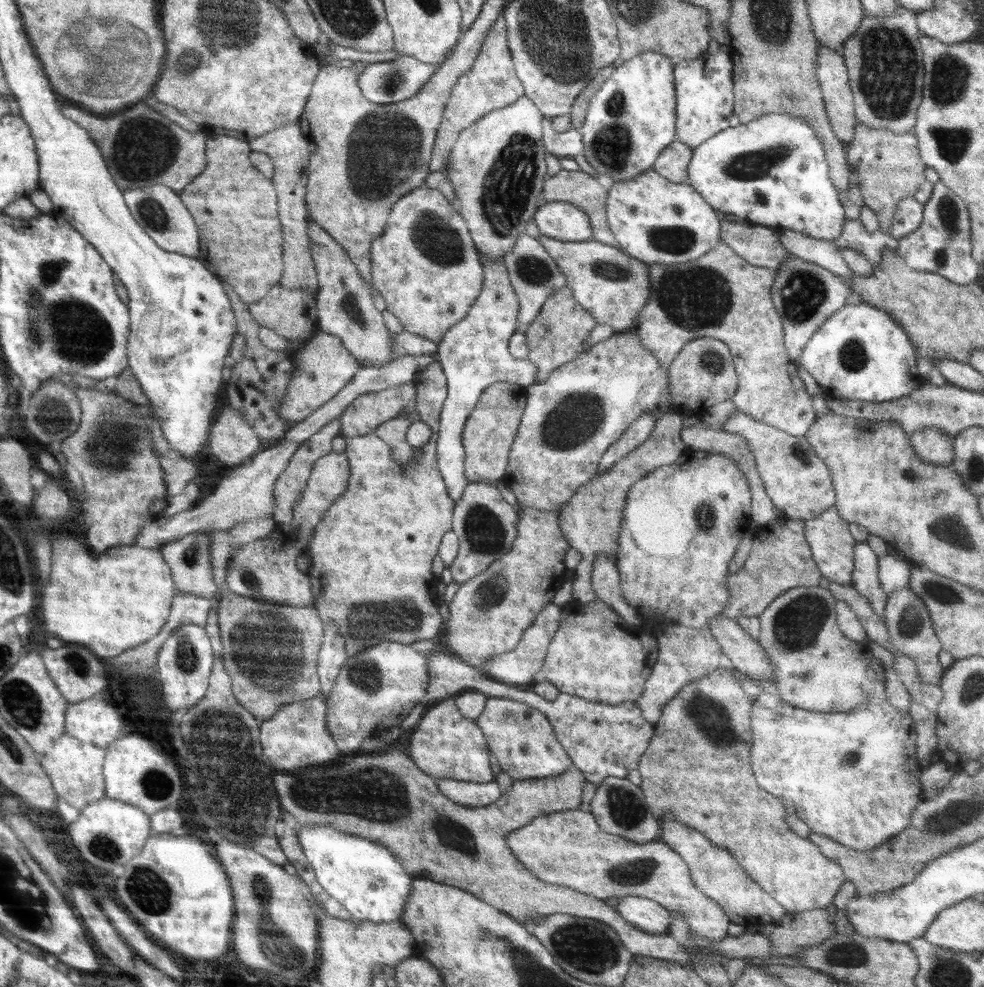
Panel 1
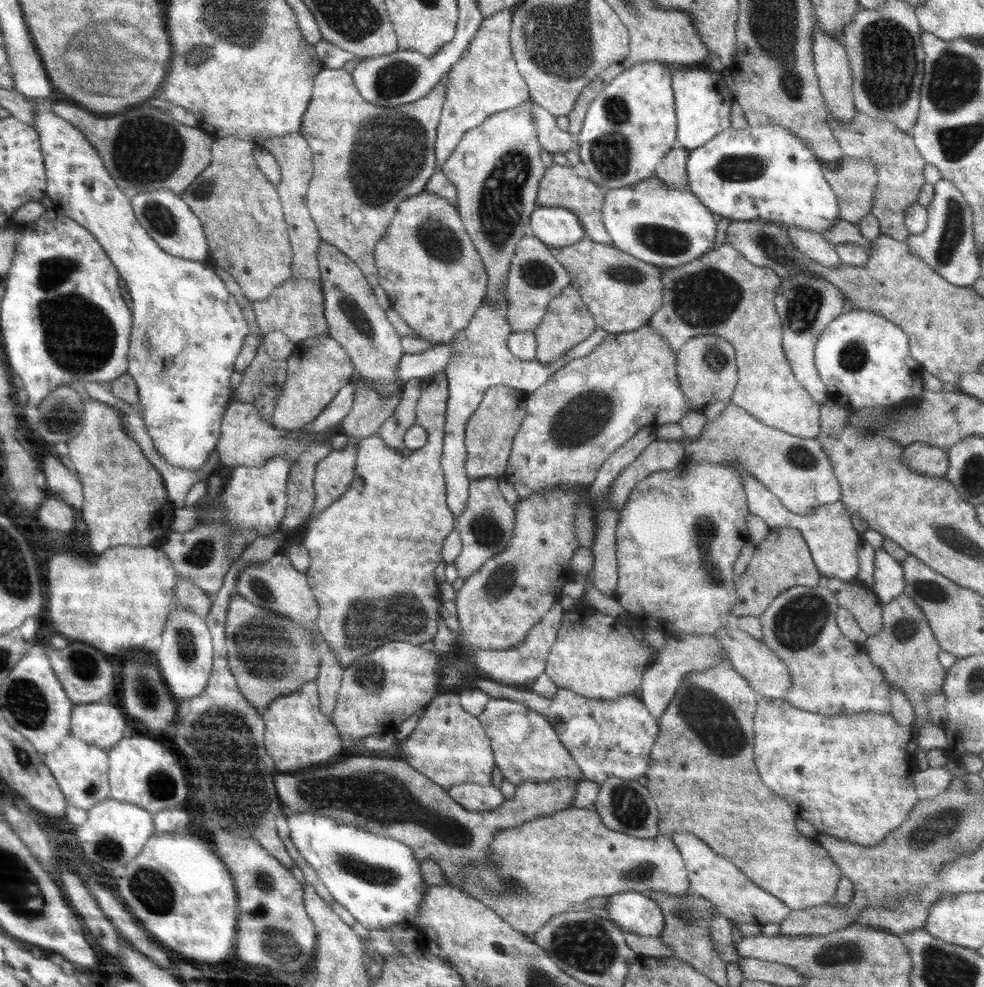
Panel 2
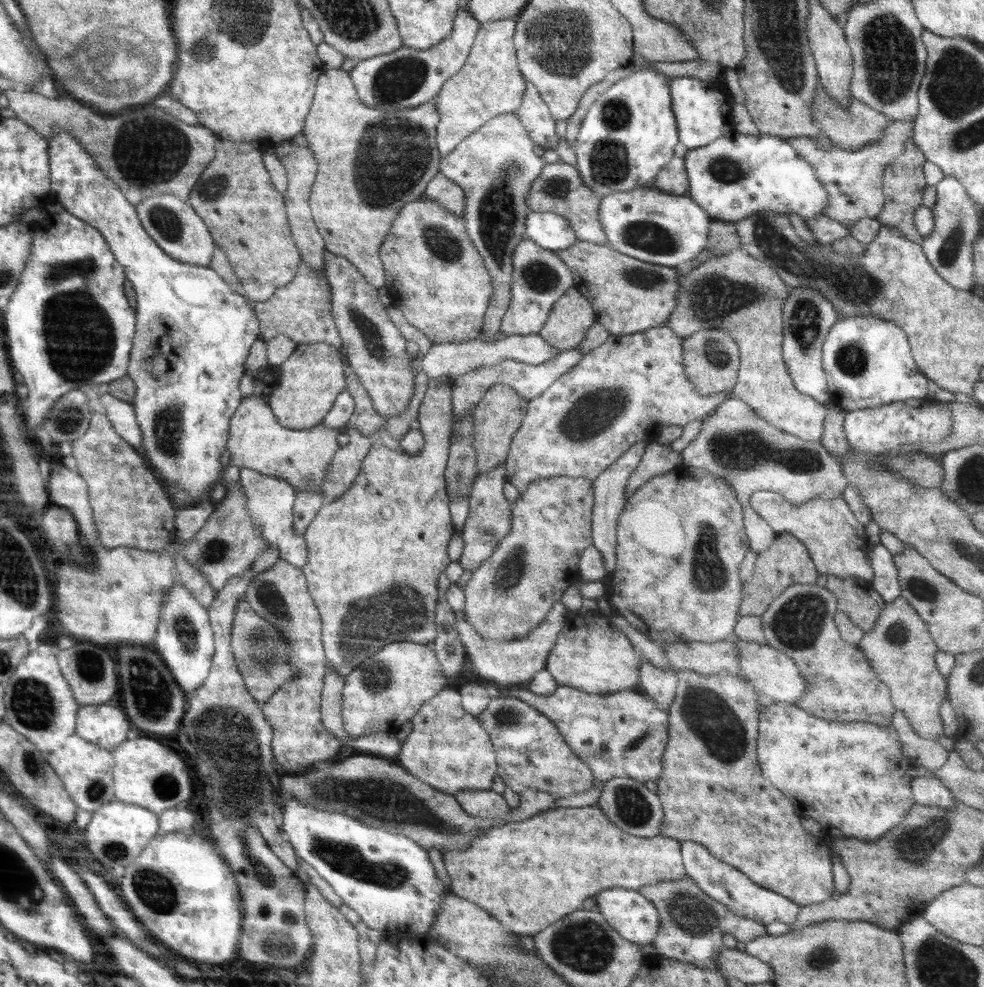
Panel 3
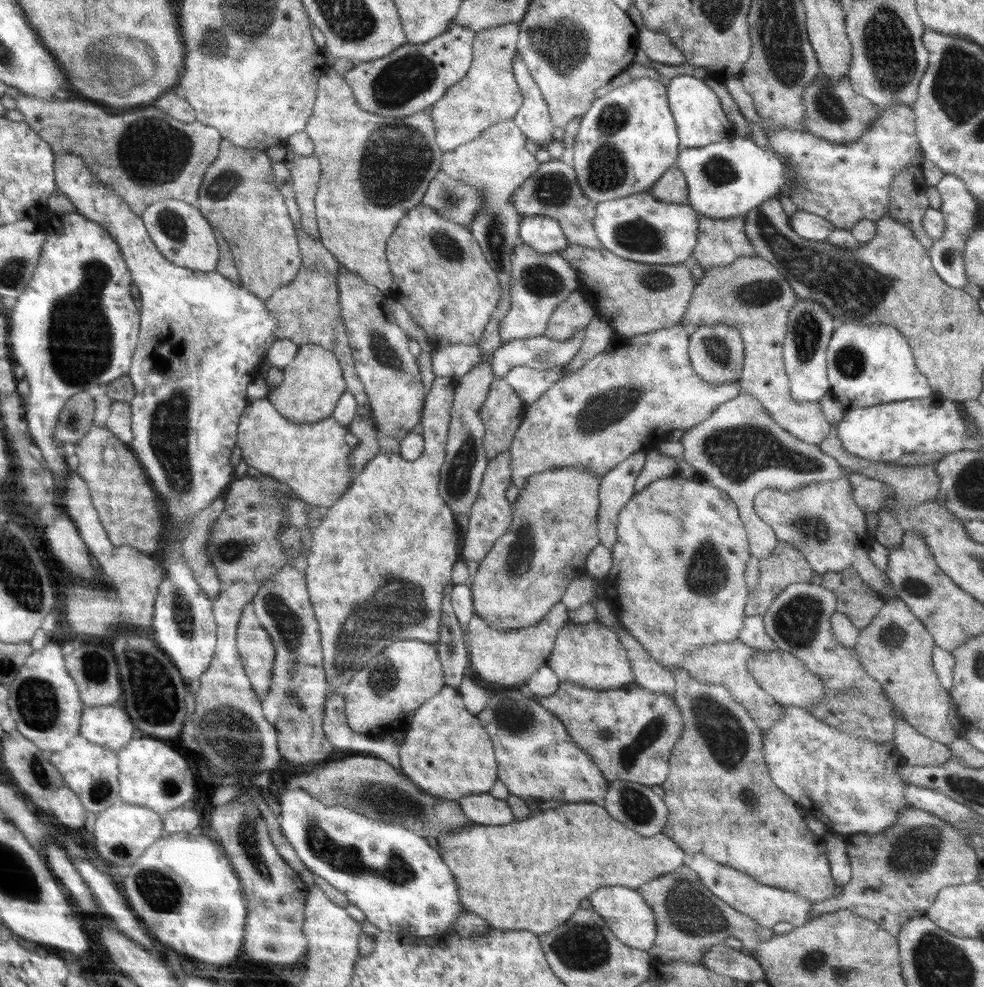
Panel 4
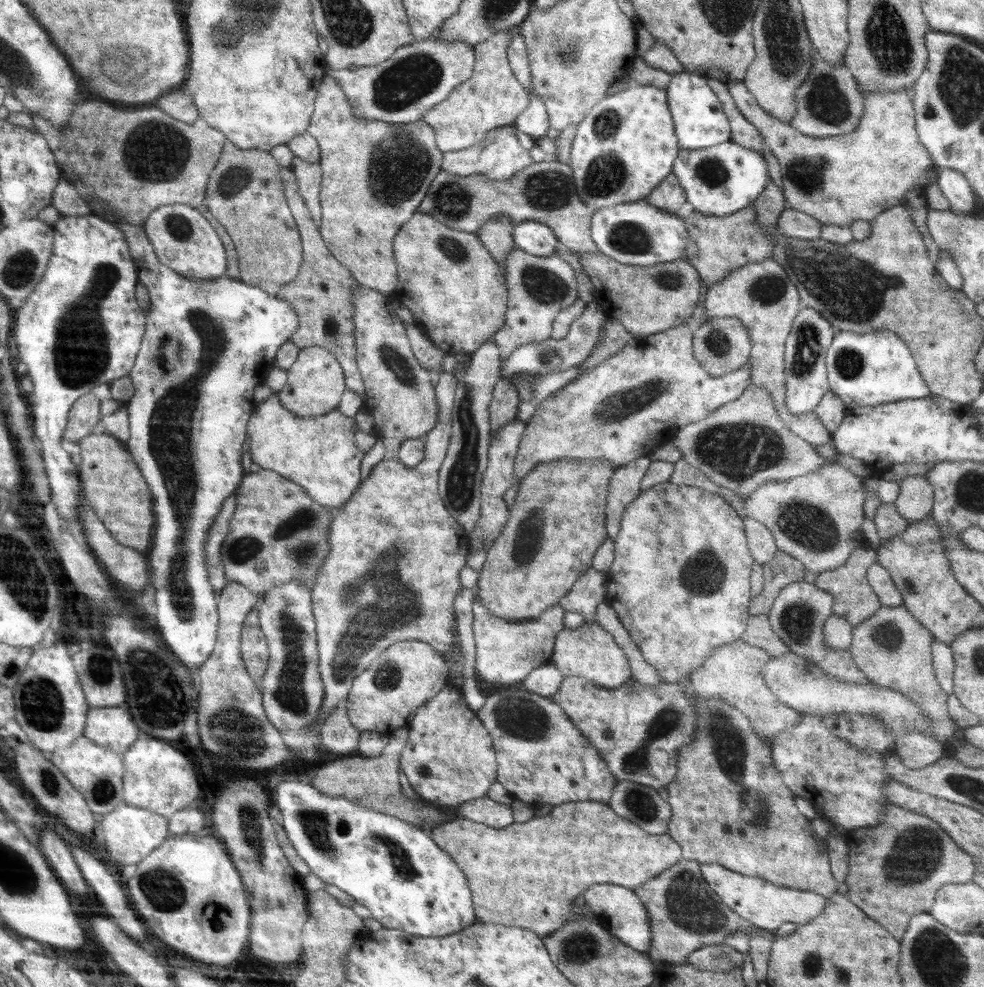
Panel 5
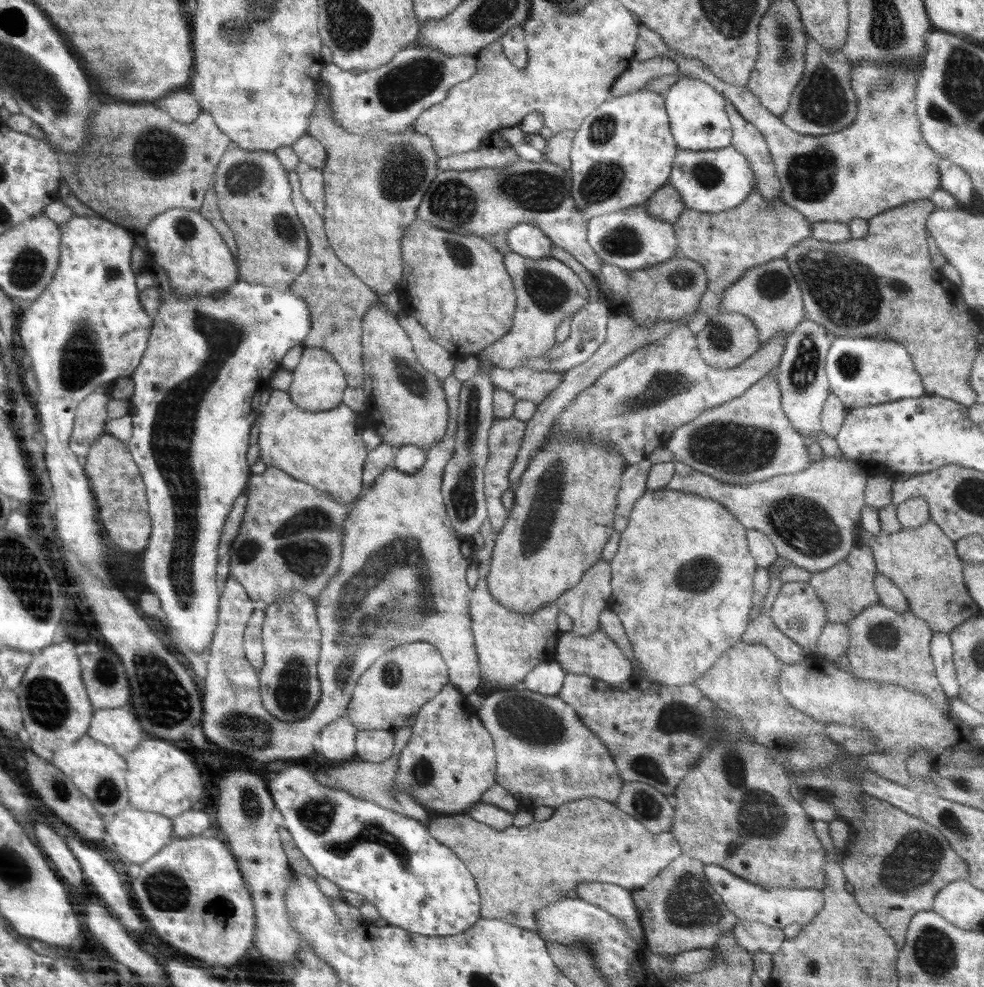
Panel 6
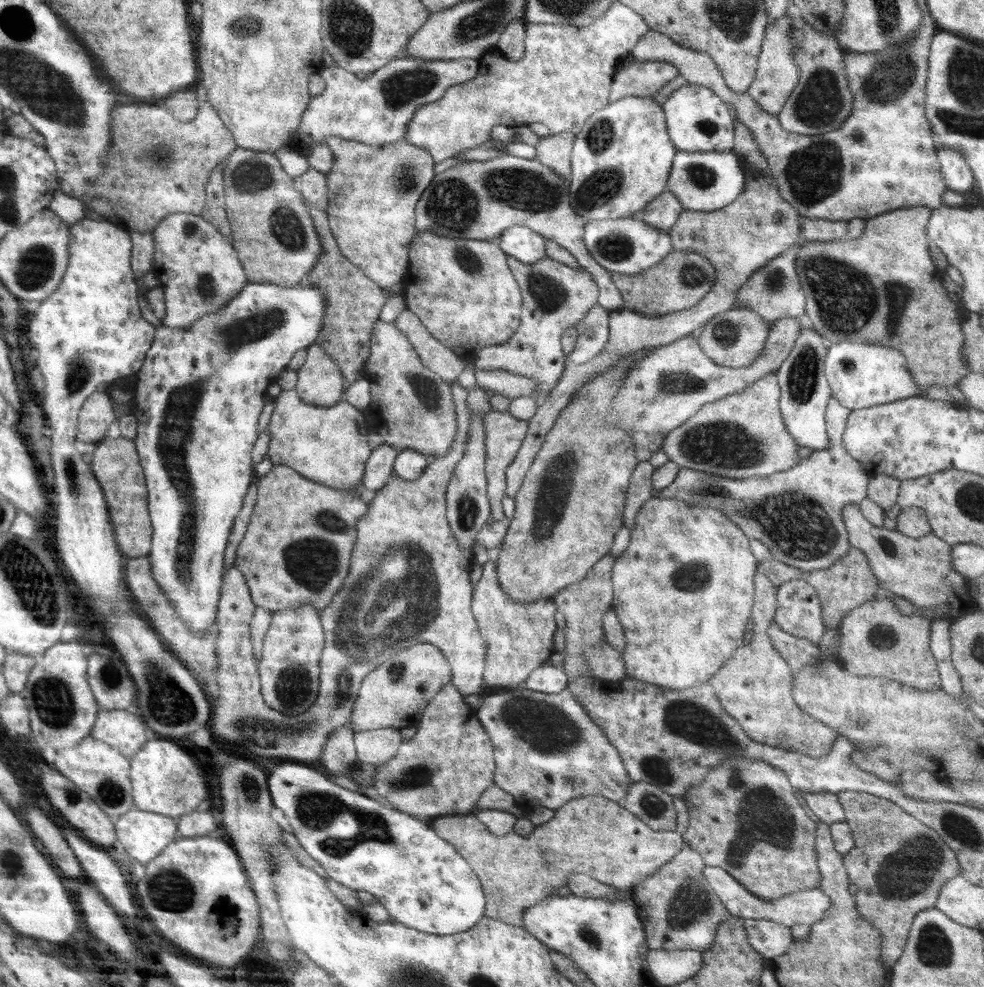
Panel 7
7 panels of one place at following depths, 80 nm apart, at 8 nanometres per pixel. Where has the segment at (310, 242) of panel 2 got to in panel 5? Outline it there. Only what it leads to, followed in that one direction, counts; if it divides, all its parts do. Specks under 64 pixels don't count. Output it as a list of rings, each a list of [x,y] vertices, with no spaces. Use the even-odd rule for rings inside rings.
[[[294,157],[290,169],[296,175],[298,192],[310,209],[311,220],[320,226],[322,220],[322,211],[320,208],[320,187],[322,180],[321,166],[318,162],[310,162]]]

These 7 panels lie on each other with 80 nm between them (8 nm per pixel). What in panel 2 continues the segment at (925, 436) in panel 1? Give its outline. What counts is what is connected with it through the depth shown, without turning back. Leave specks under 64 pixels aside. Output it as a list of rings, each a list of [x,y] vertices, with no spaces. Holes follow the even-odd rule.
[[[919,440],[904,448],[902,460],[926,476],[945,476],[949,467],[946,448],[938,448]]]

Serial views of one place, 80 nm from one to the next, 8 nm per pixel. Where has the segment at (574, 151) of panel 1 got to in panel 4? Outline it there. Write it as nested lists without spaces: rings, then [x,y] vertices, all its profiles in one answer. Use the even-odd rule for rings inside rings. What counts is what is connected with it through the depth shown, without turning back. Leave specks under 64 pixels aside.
[[[518,52],[514,57],[514,77],[520,86],[523,102],[522,107],[513,118],[514,123],[533,143],[546,146],[552,139],[555,127],[551,122],[549,107],[542,97],[539,87],[535,84],[528,68],[520,60]]]

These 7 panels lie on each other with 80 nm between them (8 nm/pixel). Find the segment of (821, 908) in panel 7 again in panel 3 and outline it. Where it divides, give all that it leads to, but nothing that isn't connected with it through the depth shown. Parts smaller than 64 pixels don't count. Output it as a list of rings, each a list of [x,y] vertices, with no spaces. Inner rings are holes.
[[[686,840],[679,841],[679,843],[681,844],[685,874],[691,876],[694,882],[711,899],[724,904],[734,914],[755,920],[764,926],[776,921],[783,922],[784,924],[793,924],[795,922],[801,907],[799,904],[751,881],[745,873],[712,856],[710,851],[702,846],[702,844]]]

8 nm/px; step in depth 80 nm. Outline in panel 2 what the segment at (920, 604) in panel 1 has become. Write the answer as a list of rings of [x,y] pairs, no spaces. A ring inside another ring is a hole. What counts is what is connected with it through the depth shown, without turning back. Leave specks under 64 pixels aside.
[[[902,593],[882,608],[882,630],[874,636],[868,636],[864,642],[870,660],[884,674],[889,685],[898,685],[913,708],[914,724],[918,729],[923,723],[930,722],[929,708],[925,703],[925,694],[938,694],[943,689],[947,670],[941,667],[938,653],[940,645],[928,624],[926,615],[912,599]]]

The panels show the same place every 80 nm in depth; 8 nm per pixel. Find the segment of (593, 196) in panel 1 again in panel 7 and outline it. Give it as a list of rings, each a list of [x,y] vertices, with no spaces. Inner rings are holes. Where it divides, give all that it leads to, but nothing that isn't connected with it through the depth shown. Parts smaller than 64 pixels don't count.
[[[506,152],[487,161],[464,161],[434,175],[432,182],[426,187],[426,191],[418,200],[415,208],[415,229],[416,232],[426,230],[450,238],[497,241],[501,232],[505,231],[506,228],[526,226],[544,238],[554,240],[561,247],[567,248],[568,252],[576,257],[579,266],[584,267],[598,285],[597,303],[600,306],[603,306],[607,311],[621,309],[624,306],[623,298],[612,282],[610,272],[600,266],[586,248],[583,238],[585,226],[589,220],[574,212],[570,205],[568,187],[568,179],[564,180],[557,172],[542,164],[537,158],[521,158],[508,155]]]

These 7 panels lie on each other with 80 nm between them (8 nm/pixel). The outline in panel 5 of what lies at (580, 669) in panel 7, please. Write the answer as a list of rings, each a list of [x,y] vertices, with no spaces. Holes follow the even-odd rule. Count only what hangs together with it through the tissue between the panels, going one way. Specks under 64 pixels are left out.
[[[592,567],[573,582],[573,587],[561,598],[564,611],[581,614],[586,623],[594,621],[596,607],[606,602],[607,576]]]

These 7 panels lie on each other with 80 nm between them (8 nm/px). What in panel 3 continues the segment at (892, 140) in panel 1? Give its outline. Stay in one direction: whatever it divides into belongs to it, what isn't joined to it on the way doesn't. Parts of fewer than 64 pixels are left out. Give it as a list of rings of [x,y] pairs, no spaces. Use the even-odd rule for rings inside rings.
[[[822,87],[816,90],[816,98],[814,98],[811,111],[814,124],[818,125],[820,131],[833,142],[834,146],[839,146],[849,151],[865,147],[872,141],[882,140],[884,134],[886,134],[886,128],[890,124],[886,115],[875,111],[872,107],[866,106],[866,104],[862,104],[860,100],[856,100],[854,97],[850,97],[850,106],[846,108],[838,106],[838,102],[832,100],[832,97],[828,96]],[[913,140],[905,142],[903,154],[897,156],[893,164],[889,164],[885,168],[882,186],[884,207],[882,207],[881,214],[877,217],[882,225],[897,228],[905,236],[906,240],[919,245],[922,244],[924,237],[918,232],[914,224],[914,215],[915,210],[923,206],[922,194],[927,184],[924,180],[922,168],[926,161],[923,152]]]

